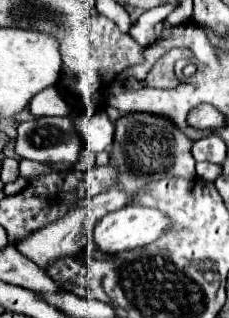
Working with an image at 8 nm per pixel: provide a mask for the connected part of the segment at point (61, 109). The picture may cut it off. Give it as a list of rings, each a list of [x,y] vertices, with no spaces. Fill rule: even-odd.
[[[55,86],[35,94],[35,98],[29,102],[29,110],[33,116],[69,116],[71,112]]]

